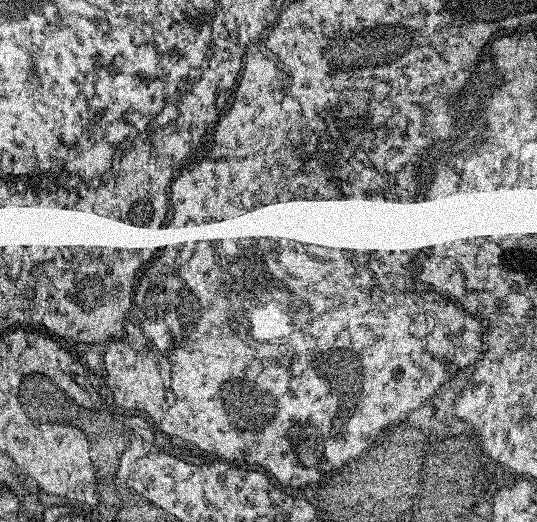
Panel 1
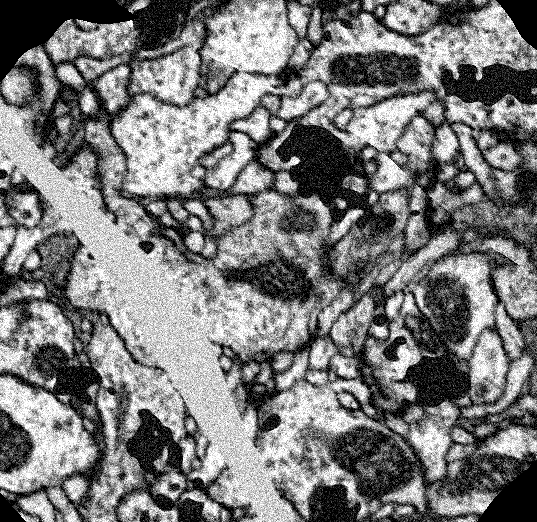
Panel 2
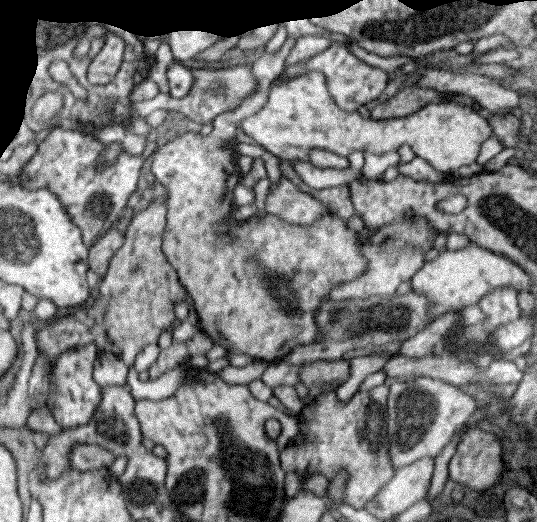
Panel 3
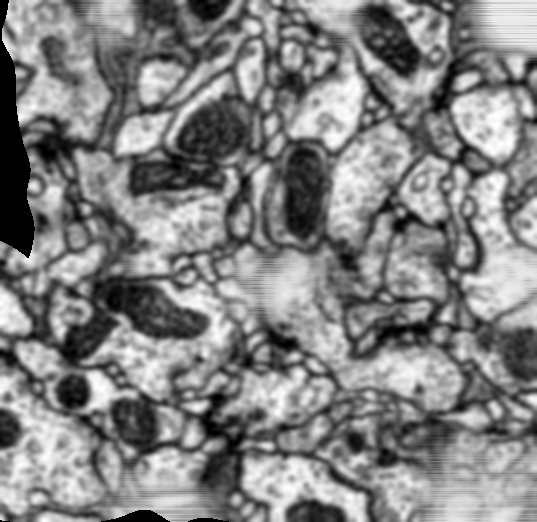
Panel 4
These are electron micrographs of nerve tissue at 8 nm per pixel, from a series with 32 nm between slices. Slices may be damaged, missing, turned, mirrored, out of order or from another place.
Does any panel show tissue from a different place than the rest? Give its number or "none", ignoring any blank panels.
1

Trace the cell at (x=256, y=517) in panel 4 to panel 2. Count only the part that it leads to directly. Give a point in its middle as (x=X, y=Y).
(x=38, y=504)

